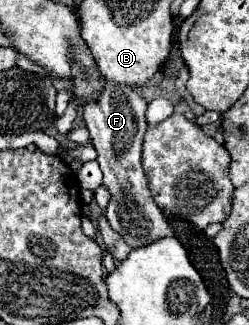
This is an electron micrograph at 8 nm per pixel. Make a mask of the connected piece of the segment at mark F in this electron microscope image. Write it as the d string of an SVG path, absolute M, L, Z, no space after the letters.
M76 62L72 64L72 94L84 100L82 116L90 130L92 144L98 150L98 164L104 172L104 186L110 190L112 198L106 208L106 220L132 248L148 246L164 236L174 236L162 210L152 200L148 182L140 164L142 138L146 132L146 106L148 102L138 96L128 84L114 84L96 70L82 70Z

